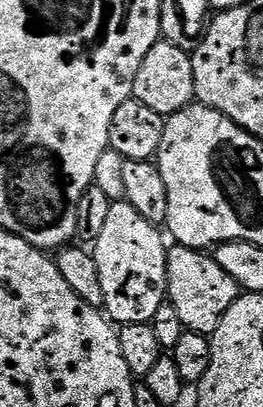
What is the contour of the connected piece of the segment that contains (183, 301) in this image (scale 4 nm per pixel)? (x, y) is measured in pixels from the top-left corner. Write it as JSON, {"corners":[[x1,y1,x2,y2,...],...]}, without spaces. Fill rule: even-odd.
{"corners":[[173,244,168,249,168,296,174,311,178,311,178,319,182,319,185,330,189,333,210,335,218,331,218,323,222,323,222,315,241,296,239,285,218,267,215,256,199,249,191,249,185,245]]}

